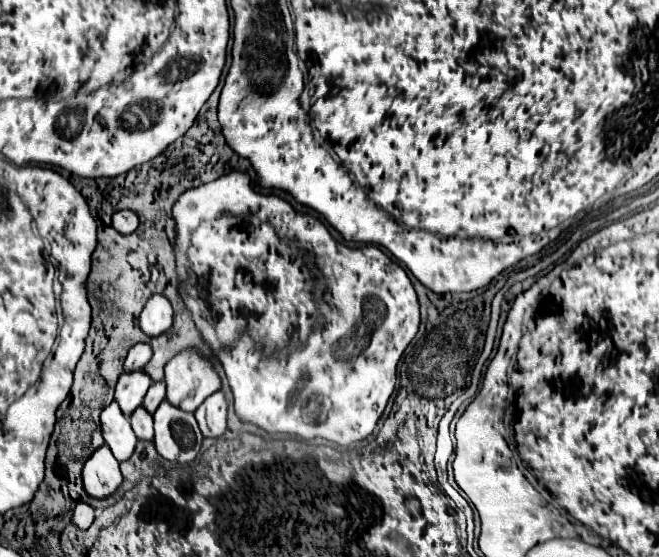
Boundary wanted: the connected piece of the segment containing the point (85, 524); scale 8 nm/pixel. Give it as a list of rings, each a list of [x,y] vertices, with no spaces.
[[[79,502],[75,506],[75,514],[73,514],[73,522],[79,530],[87,530],[95,520],[95,508],[85,504],[85,502]]]

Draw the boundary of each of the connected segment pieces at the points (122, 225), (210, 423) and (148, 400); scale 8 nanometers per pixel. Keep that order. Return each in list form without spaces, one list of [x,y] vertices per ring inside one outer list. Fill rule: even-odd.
[[[119,210],[113,214],[113,226],[121,234],[131,234],[139,226],[139,216],[133,210]]]
[[[219,390],[219,392],[211,394],[201,404],[201,408],[195,410],[195,418],[199,422],[199,428],[201,428],[203,436],[219,438],[227,430],[227,406],[229,406],[227,398]]]
[[[159,380],[159,382],[153,382],[151,384],[151,388],[149,388],[149,392],[145,394],[145,400],[143,400],[143,406],[153,414],[155,410],[157,410],[157,406],[165,400],[165,382],[163,380]]]

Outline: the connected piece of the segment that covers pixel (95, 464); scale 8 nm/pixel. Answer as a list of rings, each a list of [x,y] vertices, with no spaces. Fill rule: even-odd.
[[[107,444],[97,448],[91,458],[83,466],[83,484],[87,494],[105,498],[113,494],[123,482],[123,474],[119,468],[119,462],[115,456],[111,456],[111,450],[107,450]]]

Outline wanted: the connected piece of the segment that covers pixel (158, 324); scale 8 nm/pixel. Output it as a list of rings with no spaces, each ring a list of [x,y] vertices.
[[[153,294],[141,316],[139,316],[139,326],[147,336],[159,336],[165,330],[169,330],[173,324],[173,308],[171,302],[163,294]]]

